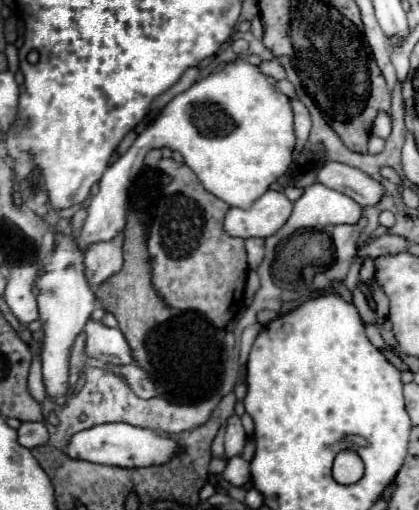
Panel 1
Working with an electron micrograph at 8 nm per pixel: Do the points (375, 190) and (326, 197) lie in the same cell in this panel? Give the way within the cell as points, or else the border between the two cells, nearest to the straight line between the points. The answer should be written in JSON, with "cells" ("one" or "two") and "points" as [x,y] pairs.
{"cells":"two","points":[[319,183],[328,186],[328,188],[338,190],[342,194],[346,194],[363,209]]}

